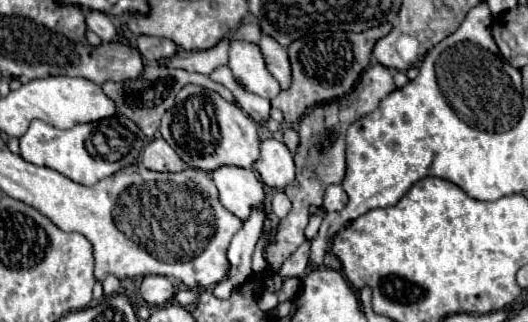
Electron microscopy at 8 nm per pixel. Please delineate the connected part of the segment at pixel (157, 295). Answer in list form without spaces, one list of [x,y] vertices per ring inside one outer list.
[[[145,276],[141,282],[141,296],[149,306],[163,306],[173,294],[175,290],[167,276]]]

